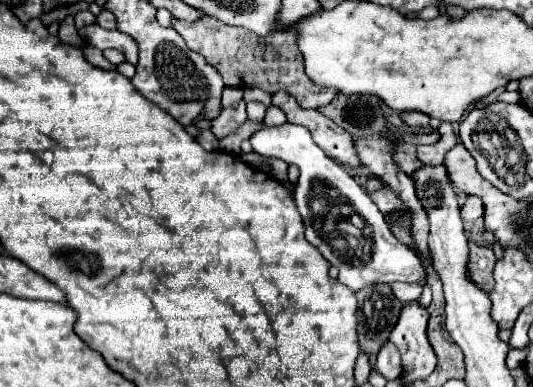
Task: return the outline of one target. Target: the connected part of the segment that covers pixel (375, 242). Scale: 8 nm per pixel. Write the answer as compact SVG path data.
M290 123L264 127L250 137L250 143L254 153L282 159L300 169L300 177L294 187L294 203L304 219L306 239L322 253L324 259L340 269L340 283L348 285L352 291L394 281L416 283L422 287L426 285L426 271L418 255L392 235L384 215L378 211L368 193L340 163L332 161L312 141L308 129Z

